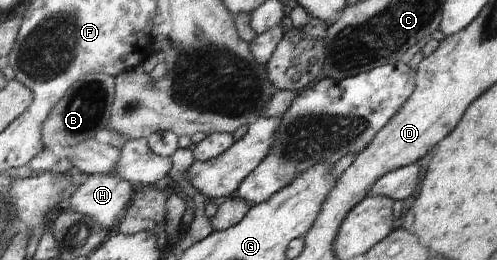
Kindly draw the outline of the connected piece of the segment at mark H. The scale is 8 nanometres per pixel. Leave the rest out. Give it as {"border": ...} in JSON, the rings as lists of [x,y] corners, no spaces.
{"border":[[[91,175],[70,197],[68,209],[90,215],[102,228],[115,232],[130,204],[132,186],[116,175]]]}

